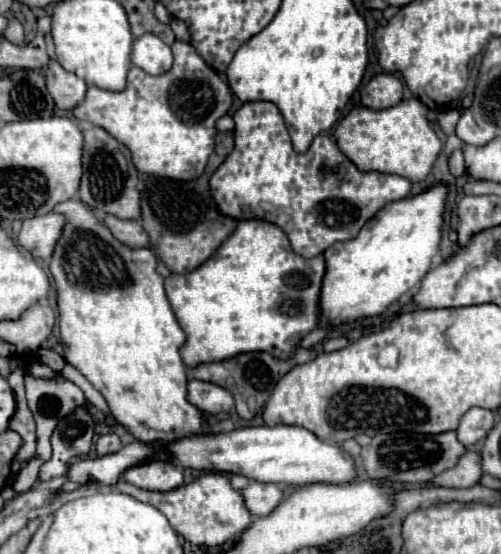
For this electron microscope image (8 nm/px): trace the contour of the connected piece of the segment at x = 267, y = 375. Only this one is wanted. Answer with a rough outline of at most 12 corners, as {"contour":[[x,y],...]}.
{"contour":[[240,353],[188,369],[188,379],[228,389],[242,419],[252,419],[292,367],[314,357],[288,361]]}

